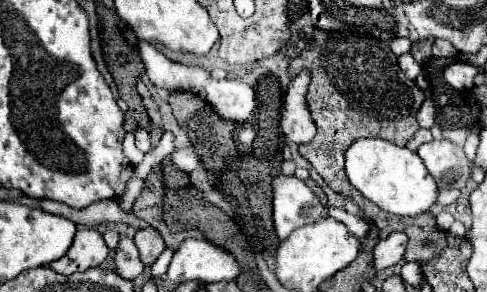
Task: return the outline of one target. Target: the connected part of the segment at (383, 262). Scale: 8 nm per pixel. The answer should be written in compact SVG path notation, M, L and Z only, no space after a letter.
M392 232L388 238L380 240L374 248L374 268L384 270L402 260L402 254L406 252L408 238L404 232Z

